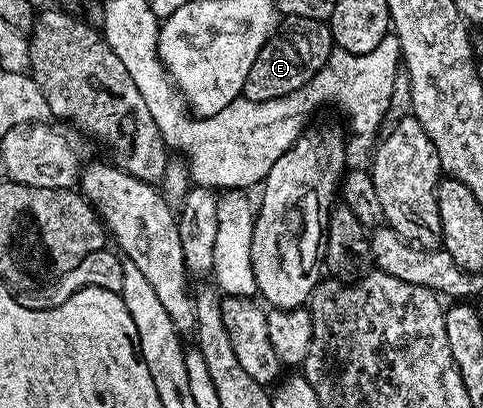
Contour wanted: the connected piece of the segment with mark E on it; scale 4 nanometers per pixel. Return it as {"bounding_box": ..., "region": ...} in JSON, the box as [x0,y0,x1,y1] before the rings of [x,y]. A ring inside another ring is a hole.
{"bounding_box":[242,17,334,101],"region":[[[291,17],[289,23],[295,32],[295,43],[291,38],[281,35],[282,33],[276,34],[265,43],[263,49],[259,51],[259,56],[255,57],[255,62],[251,65],[244,82],[242,96],[247,100],[269,101],[305,86],[323,67],[334,50],[333,32],[326,22]]]}

